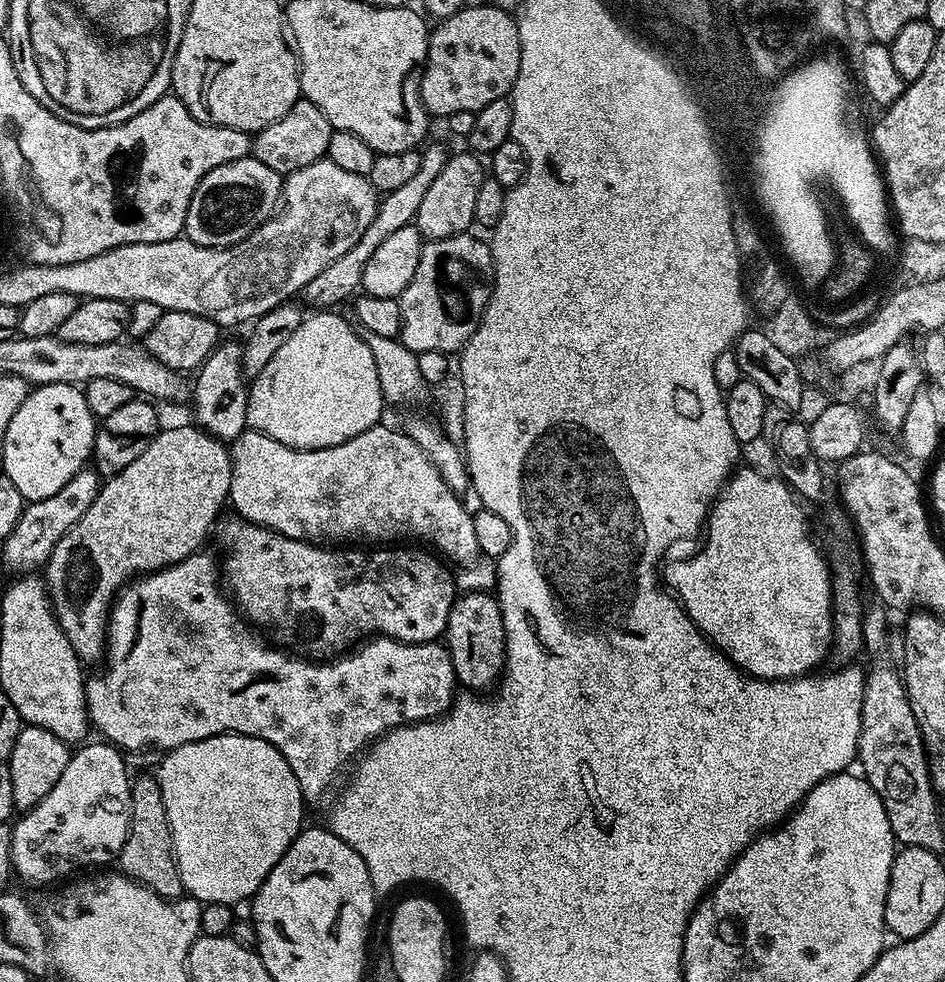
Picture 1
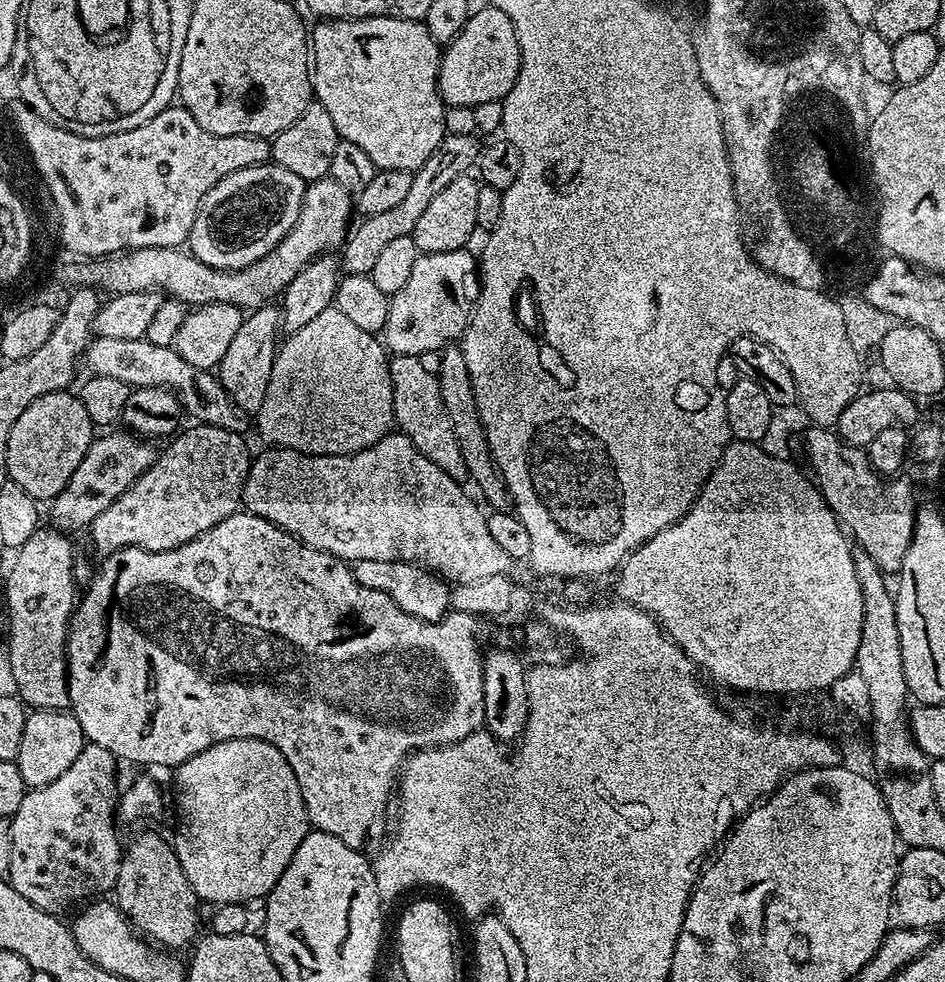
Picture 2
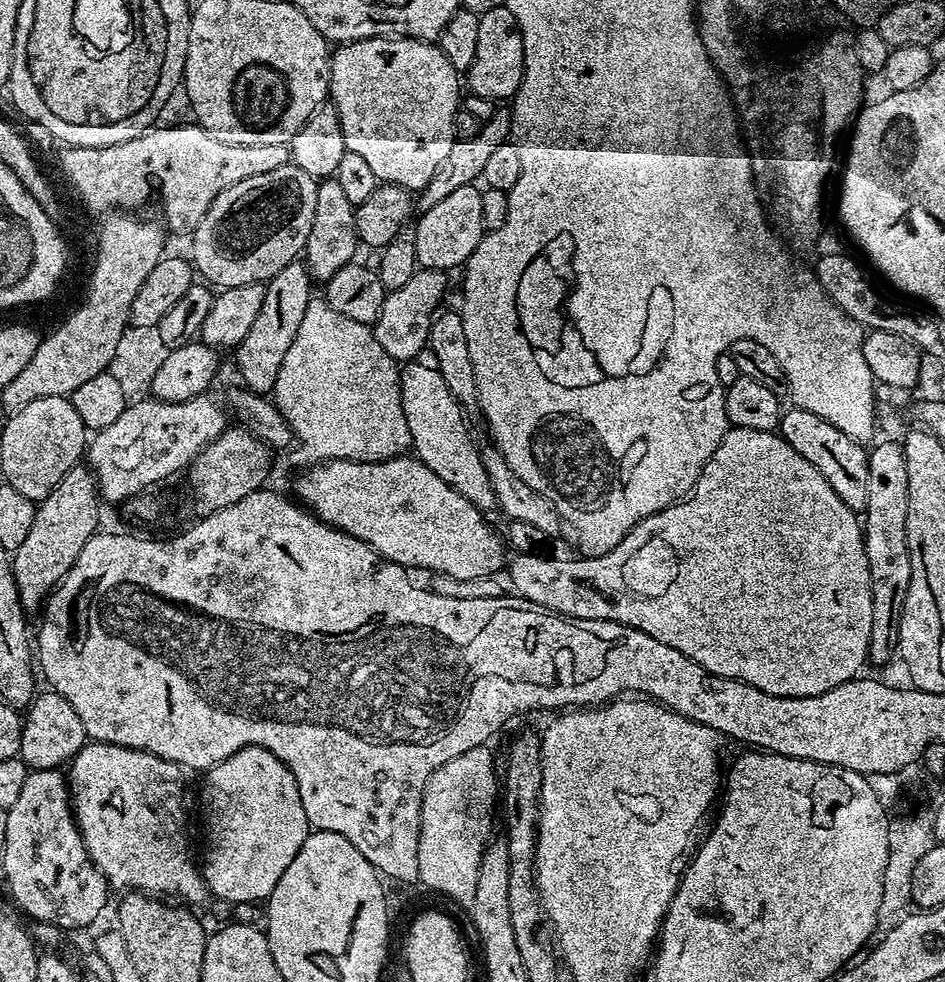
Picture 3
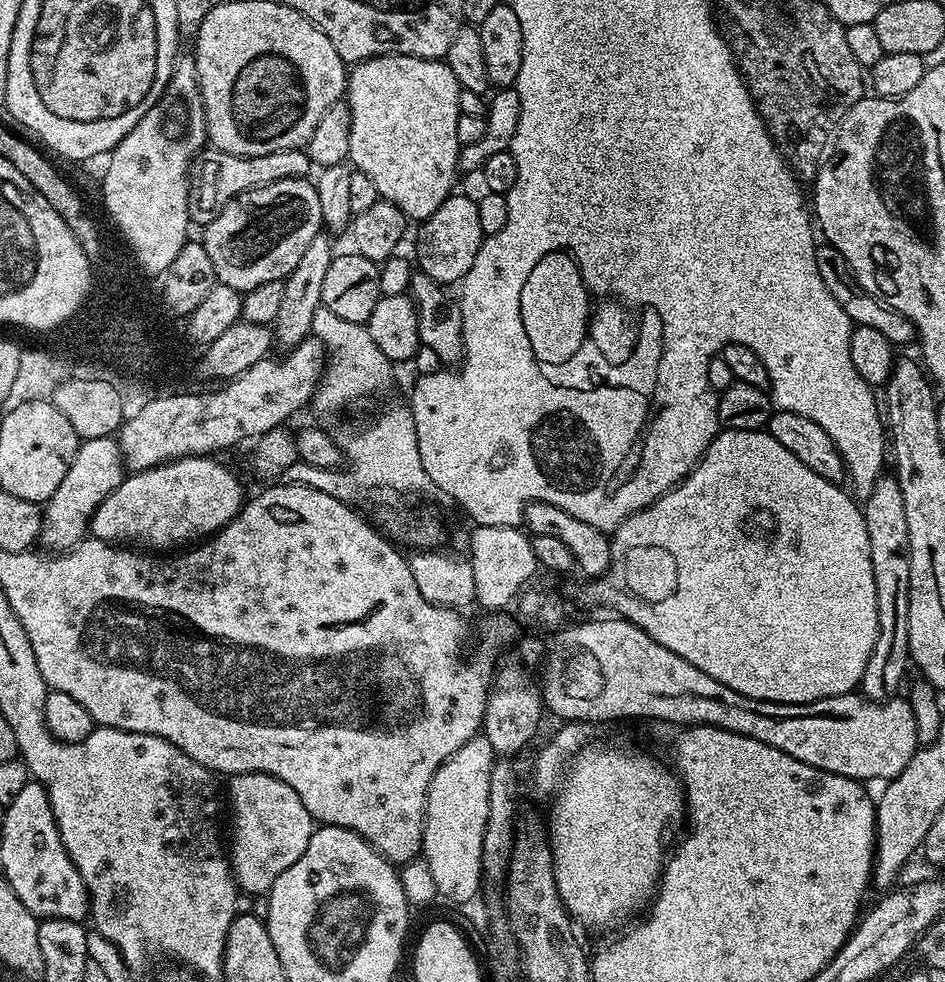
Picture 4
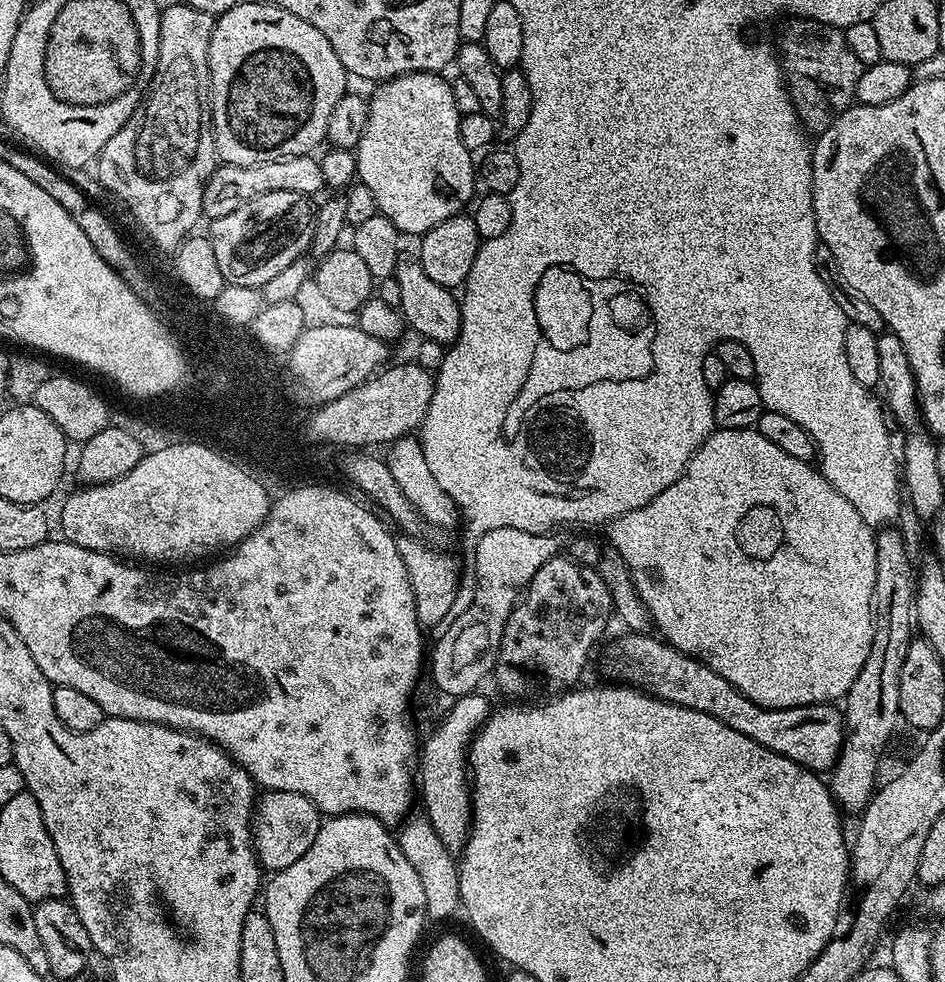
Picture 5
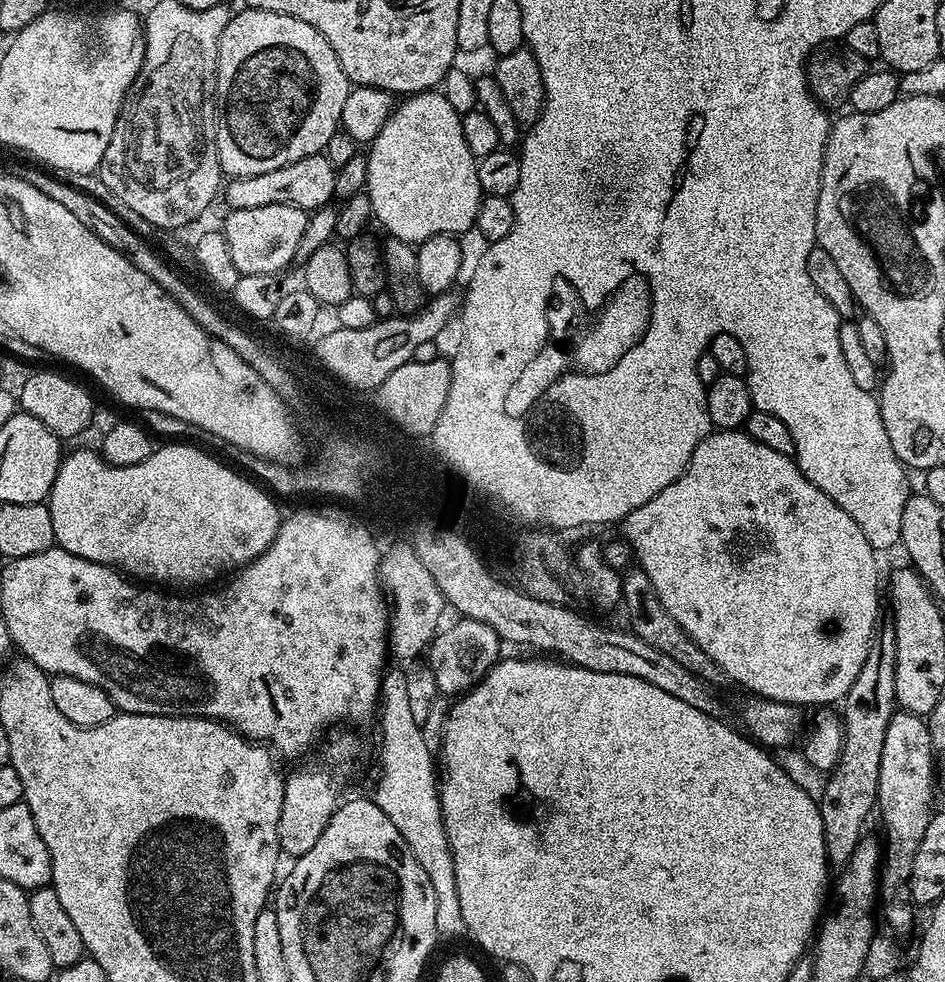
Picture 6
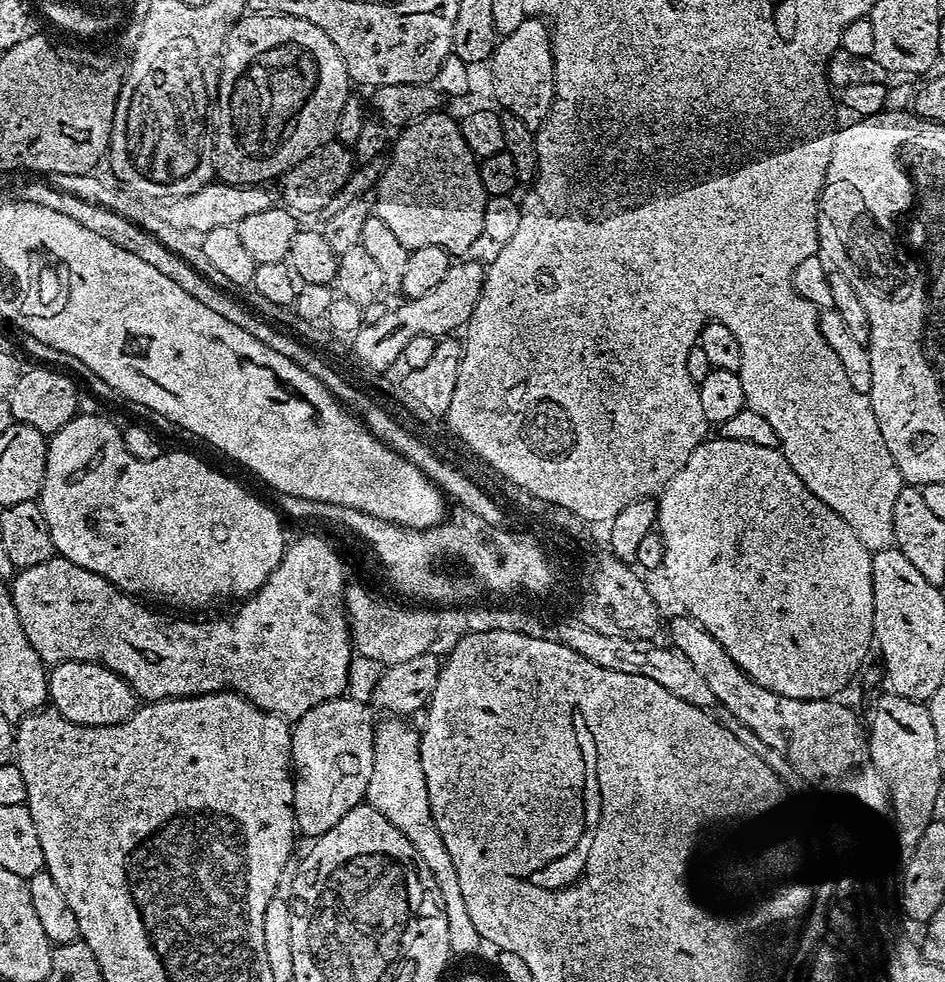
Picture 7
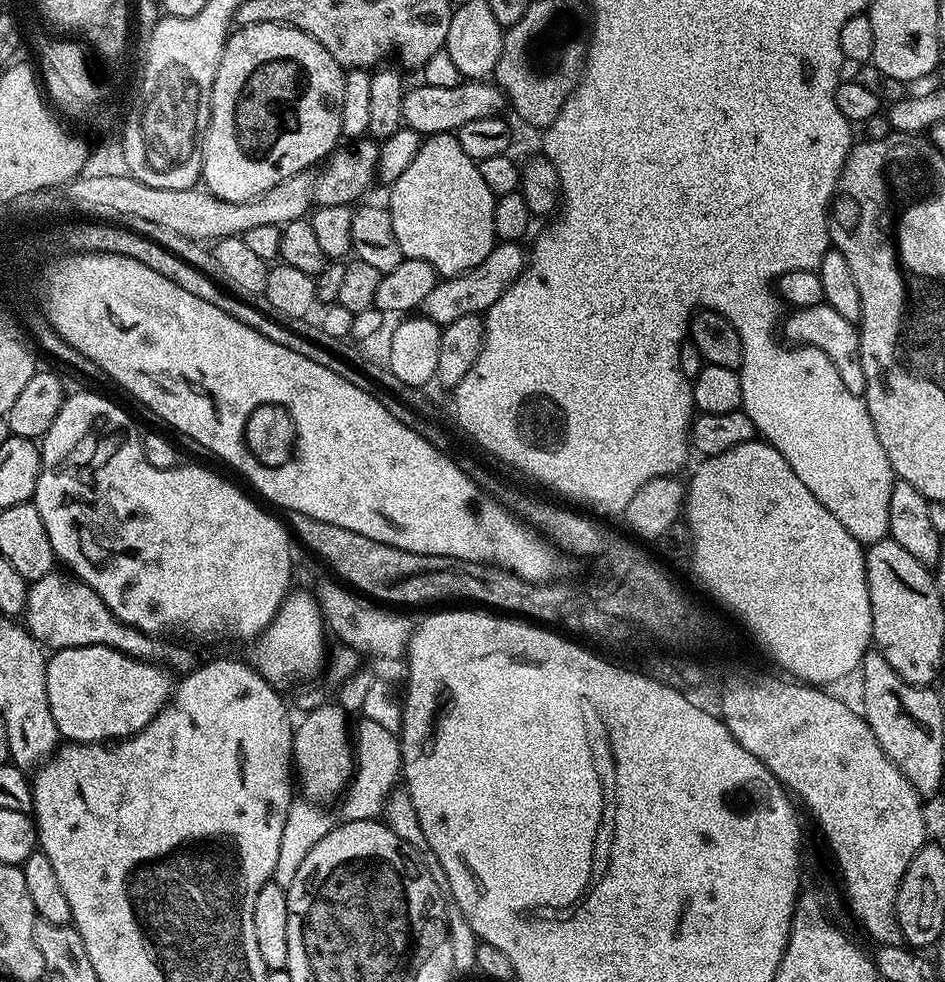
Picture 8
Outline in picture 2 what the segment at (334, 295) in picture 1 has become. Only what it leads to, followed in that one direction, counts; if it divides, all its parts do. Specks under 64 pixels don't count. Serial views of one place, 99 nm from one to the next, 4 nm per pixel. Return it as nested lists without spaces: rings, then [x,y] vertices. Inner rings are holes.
[[[446,134],[442,142],[438,142],[438,150],[434,150],[434,154],[430,154],[430,158],[426,158],[426,162],[422,162],[422,166],[412,173],[410,194],[406,194],[406,198],[398,206],[393,206],[382,214],[365,216],[359,221],[361,224],[356,229],[351,229],[350,235],[342,245],[344,257],[339,257],[339,267],[349,276],[369,275],[374,270],[374,262],[380,251],[389,242],[394,242],[394,238],[411,236],[414,226],[418,226],[418,218],[426,214],[426,206],[430,206],[430,201],[439,192],[446,190],[446,186],[450,186],[454,178],[465,175],[471,169],[468,168],[471,164],[473,167],[477,163],[482,147],[481,141],[478,141],[476,136]]]

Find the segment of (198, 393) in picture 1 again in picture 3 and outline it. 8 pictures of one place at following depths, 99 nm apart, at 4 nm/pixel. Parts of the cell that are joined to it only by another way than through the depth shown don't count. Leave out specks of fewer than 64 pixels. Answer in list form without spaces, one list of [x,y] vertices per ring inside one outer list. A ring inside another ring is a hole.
[[[293,262],[282,266],[278,274],[264,284],[262,310],[246,338],[234,349],[236,368],[240,371],[243,387],[261,394],[271,393],[278,378],[278,370],[282,366],[282,358],[286,358],[286,350],[290,350],[290,342],[294,342],[294,334],[298,334],[298,326],[302,326],[302,314],[306,314],[308,304],[314,298],[314,281],[308,275],[303,263]]]

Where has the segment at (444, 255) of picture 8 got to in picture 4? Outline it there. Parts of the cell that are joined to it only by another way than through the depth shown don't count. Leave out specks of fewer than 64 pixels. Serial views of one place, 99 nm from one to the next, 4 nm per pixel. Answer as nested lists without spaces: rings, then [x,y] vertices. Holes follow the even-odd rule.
[[[375,56],[369,60],[362,60],[358,64],[351,65],[350,71],[346,76],[346,99],[348,109],[352,115],[350,122],[350,150],[348,151],[348,160],[351,167],[357,172],[366,174],[370,182],[374,182],[374,190],[378,190],[381,200],[389,200],[402,214],[407,216],[409,221],[422,222],[446,202],[448,196],[453,195],[460,167],[460,150],[462,145],[458,142],[458,118],[460,117],[460,83],[454,78],[450,66],[444,60],[423,60],[413,56]]]

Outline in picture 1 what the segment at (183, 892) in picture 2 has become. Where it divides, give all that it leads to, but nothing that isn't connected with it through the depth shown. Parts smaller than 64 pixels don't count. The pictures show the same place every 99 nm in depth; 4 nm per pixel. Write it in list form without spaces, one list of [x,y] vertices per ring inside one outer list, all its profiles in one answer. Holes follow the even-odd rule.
[[[153,775],[135,777],[131,788],[131,824],[126,842],[117,856],[119,869],[164,899],[177,899],[183,895],[183,884],[178,874],[172,848],[172,831],[166,818],[160,784]]]

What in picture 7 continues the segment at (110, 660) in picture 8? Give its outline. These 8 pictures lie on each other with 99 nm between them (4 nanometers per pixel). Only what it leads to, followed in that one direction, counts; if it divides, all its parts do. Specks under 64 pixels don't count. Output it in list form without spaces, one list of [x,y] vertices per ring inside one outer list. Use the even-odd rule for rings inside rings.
[[[67,660],[51,665],[48,672],[48,698],[62,718],[82,726],[114,726],[131,718],[138,697],[130,685],[112,670],[94,662]]]

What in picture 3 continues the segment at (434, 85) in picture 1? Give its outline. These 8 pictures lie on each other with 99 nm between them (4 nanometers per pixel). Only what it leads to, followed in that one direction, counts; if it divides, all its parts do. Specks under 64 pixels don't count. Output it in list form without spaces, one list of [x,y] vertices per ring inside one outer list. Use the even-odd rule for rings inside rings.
[[[506,6],[481,12],[479,18],[474,62],[466,73],[467,91],[478,98],[497,102],[511,101],[524,77],[524,47],[520,27]]]

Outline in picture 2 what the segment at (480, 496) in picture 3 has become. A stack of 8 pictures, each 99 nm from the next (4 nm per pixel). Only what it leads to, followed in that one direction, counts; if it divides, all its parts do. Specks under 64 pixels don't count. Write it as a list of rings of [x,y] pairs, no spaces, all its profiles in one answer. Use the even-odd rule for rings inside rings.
[[[392,356],[388,364],[390,382],[393,383],[395,427],[427,456],[432,456],[434,452],[432,440],[438,440],[442,435],[448,445],[455,445],[454,430],[450,426],[446,406],[442,406],[442,394],[438,390],[436,376],[423,368],[419,356]]]

